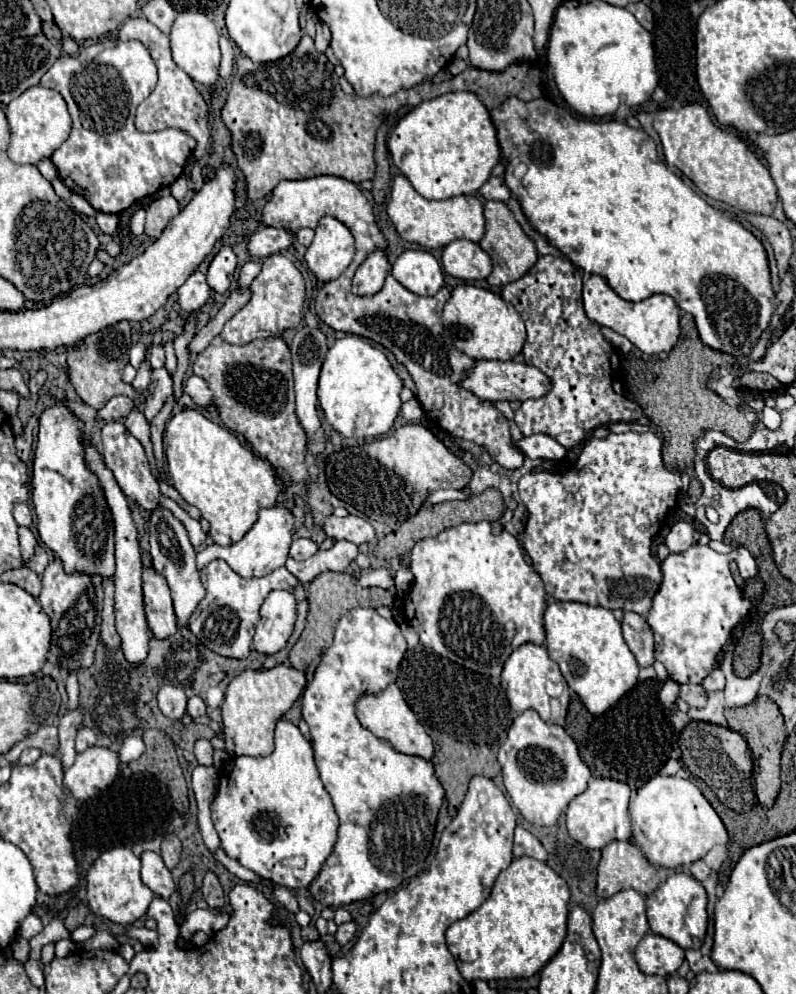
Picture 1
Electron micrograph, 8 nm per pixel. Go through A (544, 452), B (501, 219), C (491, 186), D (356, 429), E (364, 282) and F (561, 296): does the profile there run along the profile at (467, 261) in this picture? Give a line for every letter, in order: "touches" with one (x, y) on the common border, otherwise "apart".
A: apart
B: touches (488, 257)
C: apart
D: apart
E: apart
F: apart

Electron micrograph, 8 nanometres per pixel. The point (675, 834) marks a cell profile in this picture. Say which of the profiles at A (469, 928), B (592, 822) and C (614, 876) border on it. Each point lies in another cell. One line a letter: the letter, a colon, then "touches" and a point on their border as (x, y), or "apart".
A: apart
B: touches (629, 815)
C: touches (643, 854)

